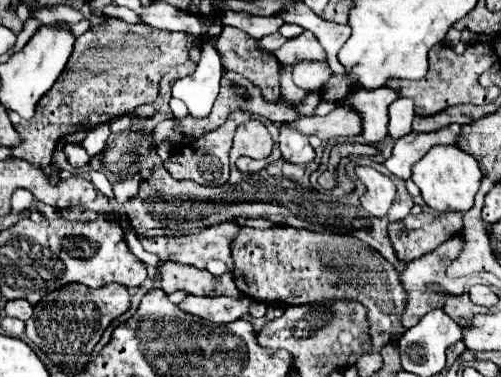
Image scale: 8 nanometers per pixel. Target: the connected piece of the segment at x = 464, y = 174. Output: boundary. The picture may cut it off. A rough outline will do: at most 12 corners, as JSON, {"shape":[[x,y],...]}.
{"shape":[[433,146],[413,182],[437,212],[469,210],[481,170],[457,146]]}

